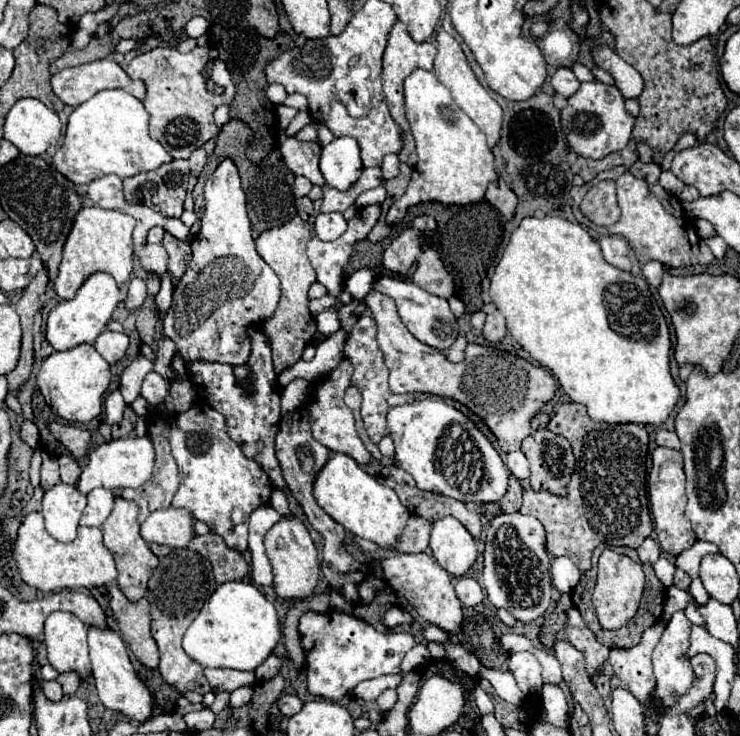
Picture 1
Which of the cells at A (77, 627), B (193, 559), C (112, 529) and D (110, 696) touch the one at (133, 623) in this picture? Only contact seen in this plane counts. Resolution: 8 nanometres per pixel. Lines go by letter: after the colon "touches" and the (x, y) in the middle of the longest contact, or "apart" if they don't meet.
A: apart
B: touches (151, 632)
C: touches (126, 596)
D: touches (122, 639)

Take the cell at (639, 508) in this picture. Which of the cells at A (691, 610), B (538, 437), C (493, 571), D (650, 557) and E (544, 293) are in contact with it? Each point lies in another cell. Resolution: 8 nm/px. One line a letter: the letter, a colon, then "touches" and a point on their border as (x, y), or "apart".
A: apart
B: touches (573, 465)
C: touches (540, 524)
D: touches (643, 540)
E: touches (602, 421)

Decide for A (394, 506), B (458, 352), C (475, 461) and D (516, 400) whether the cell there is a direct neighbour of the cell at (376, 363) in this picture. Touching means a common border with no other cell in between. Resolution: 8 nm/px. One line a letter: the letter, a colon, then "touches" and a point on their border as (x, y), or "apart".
A: apart
B: apart
C: touches (389, 410)
D: touches (383, 358)

